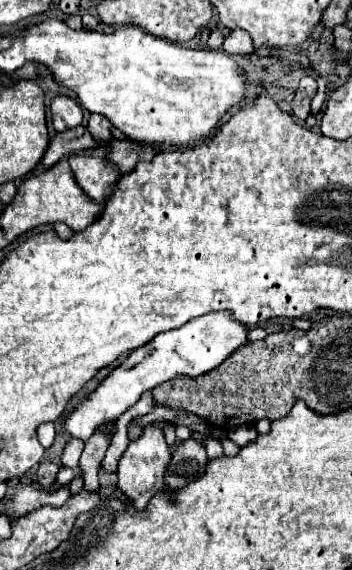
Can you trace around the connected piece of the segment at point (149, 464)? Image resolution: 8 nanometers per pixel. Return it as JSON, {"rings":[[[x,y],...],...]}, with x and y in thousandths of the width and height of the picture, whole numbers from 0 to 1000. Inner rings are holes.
{"rings":[[[432,744],[409,751],[403,765],[386,775],[369,775],[364,789],[352,793],[352,800],[335,814],[335,856],[375,881],[375,888],[386,895],[415,895],[426,874],[438,874],[443,867],[477,867],[483,881],[494,881],[494,860],[466,846],[483,796],[489,796],[489,789],[472,782],[460,754],[449,754]]]}

